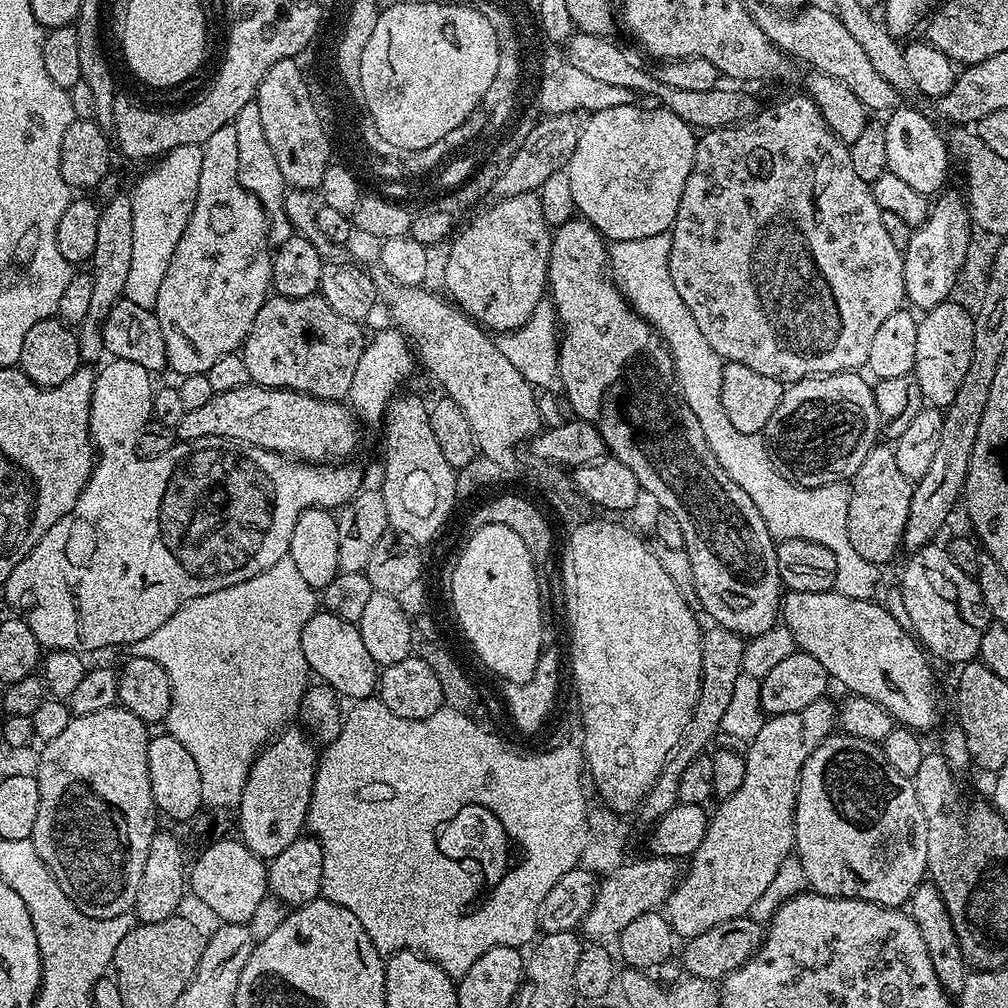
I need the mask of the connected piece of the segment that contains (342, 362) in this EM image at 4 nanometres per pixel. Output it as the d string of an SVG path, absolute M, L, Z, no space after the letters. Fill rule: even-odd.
M319 294L306 298L269 295L242 345L252 384L285 388L319 400L343 401L354 382L358 358L364 353L366 335L360 328L357 321L334 314Z

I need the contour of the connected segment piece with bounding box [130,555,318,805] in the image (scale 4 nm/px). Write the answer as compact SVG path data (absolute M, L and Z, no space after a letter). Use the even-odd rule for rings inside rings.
M286 555L278 562L274 562L274 566L270 566L265 572L259 572L257 576L246 582L238 582L234 586L214 590L214 594L185 600L176 613L170 618L166 618L166 622L162 622L162 626L158 626L158 630L154 630L154 634L150 634L145 640L139 640L138 643L131 645L131 655L145 656L158 662L158 666L162 666L162 670L166 672L166 678L170 678L172 701L166 721L166 732L167 735L178 738L178 742L182 742L182 746L186 746L186 751L194 758L194 762L198 762L198 774L202 774L204 794L216 794L218 800L229 800L232 805L235 805L238 797L244 793L244 784L248 780L252 763L260 755L260 749L277 735L278 727L276 728L276 724L280 724L284 720L284 708L280 704L295 705L303 698L306 689L306 681L304 682L306 665L302 654L302 630L308 619L317 610L317 589L312 588L310 582L304 581L302 573L295 568L294 562Z

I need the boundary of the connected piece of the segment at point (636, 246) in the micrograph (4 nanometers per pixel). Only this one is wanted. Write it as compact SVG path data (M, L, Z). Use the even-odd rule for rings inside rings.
M668 232L654 234L650 238L615 241L608 249L610 275L632 309L660 333L660 339L672 355L680 394L690 410L694 410L694 418L698 418L714 458L718 458L722 470L726 470L726 474L730 474L730 478L734 478L734 482L738 482L746 494L750 494L773 540L809 540L818 542L818 546L826 546L826 550L834 554L836 563L835 591L846 598L872 600L881 569L866 562L866 558L862 558L862 554L858 554L850 543L848 488L843 483L803 488L782 478L768 456L763 435L742 434L742 430L734 430L734 422L730 422L720 397L720 355L710 346L710 342L706 342L706 338L702 338L702 330L698 330L694 314L690 314L686 302L678 298L678 290L674 290L674 278L670 278L671 249L672 238Z

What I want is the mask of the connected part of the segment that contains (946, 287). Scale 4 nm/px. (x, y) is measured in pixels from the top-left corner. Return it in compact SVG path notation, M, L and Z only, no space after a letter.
M944 190L935 197L934 203L928 209L928 217L912 229L912 237L909 246L902 252L904 257L904 294L907 303L913 309L927 310L945 303L956 284L956 278L960 274L960 267L968 256L968 228L970 229L969 205L965 197L956 192Z

